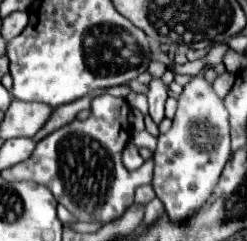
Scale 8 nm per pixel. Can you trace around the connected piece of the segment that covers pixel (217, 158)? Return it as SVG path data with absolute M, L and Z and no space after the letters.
M194 76L184 86L178 98L178 110L168 134L158 138L154 152L152 188L162 200L170 220L184 222L194 214L212 194L224 164L230 158L230 126L228 110L222 98L214 92L212 82L204 76Z

